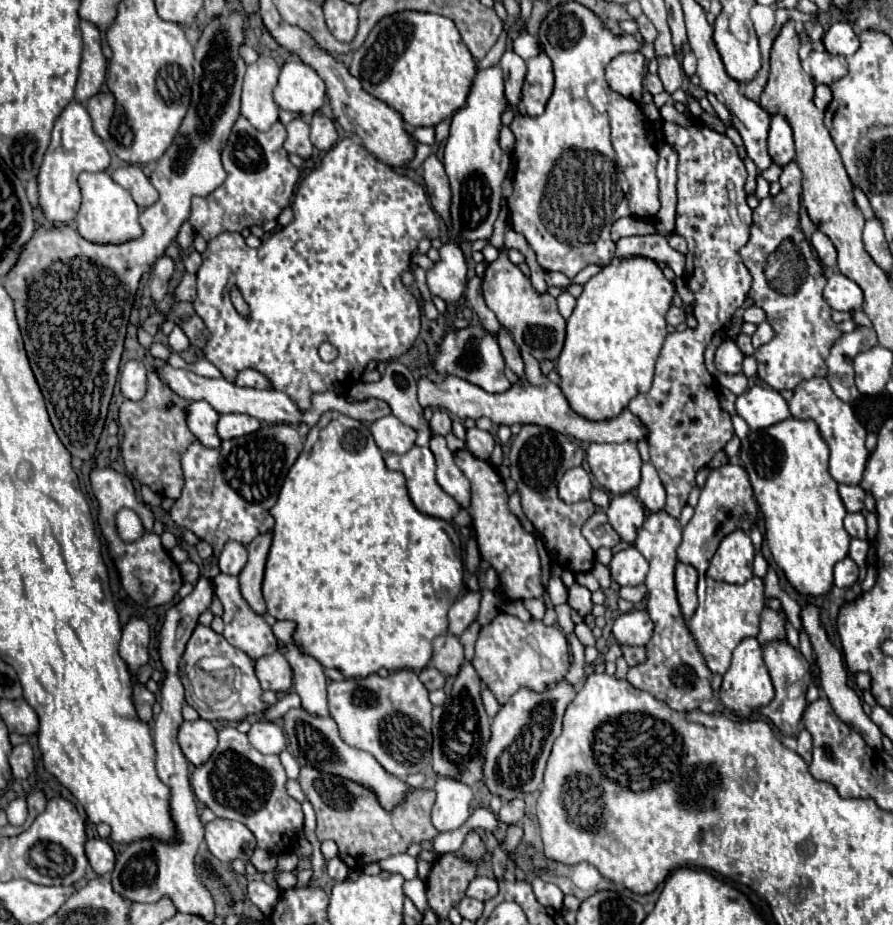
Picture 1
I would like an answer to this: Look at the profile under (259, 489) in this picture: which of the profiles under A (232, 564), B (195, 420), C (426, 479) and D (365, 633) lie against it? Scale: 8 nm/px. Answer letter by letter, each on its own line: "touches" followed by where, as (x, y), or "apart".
A: touches (231, 540)
B: touches (209, 446)
C: apart
D: touches (282, 484)

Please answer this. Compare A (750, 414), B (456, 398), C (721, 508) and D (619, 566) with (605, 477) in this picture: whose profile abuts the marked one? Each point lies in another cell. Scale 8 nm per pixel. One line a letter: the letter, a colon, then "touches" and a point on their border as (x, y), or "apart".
A: apart
B: touches (612, 442)
C: apart
D: apart

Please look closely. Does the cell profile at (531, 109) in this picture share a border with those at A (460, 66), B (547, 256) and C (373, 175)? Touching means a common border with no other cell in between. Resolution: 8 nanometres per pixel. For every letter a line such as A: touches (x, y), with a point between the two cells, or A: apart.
A: apart
B: touches (551, 91)
C: apart

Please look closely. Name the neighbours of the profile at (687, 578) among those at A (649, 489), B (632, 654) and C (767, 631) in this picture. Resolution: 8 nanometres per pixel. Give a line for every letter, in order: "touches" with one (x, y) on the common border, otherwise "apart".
A: apart
B: apart
C: apart

